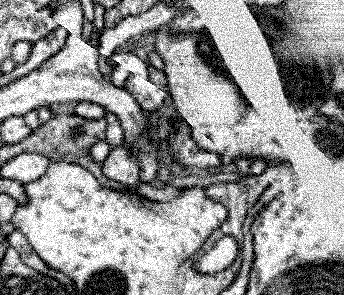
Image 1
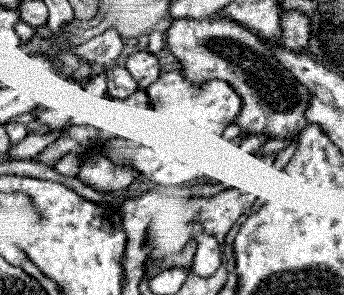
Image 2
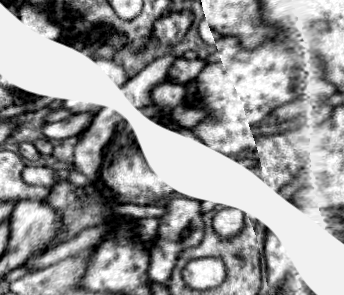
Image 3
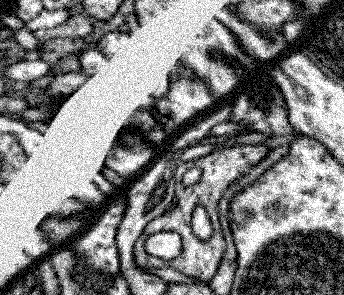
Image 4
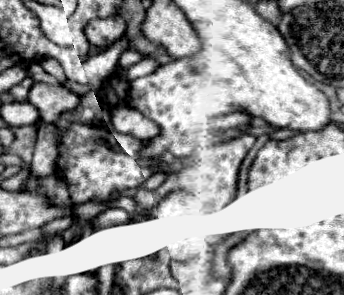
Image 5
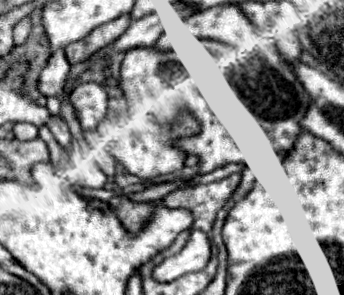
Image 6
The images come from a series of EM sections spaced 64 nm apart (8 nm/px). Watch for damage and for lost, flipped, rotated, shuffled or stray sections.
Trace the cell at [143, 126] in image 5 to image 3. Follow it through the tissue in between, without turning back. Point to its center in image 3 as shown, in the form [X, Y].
[188, 118]

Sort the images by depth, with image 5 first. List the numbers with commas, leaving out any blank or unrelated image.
5, 3, 4, 2, 6, 1

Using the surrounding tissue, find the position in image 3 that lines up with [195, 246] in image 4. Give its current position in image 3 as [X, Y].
[233, 275]

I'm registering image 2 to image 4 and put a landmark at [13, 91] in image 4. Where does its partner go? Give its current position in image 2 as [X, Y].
[35, 142]

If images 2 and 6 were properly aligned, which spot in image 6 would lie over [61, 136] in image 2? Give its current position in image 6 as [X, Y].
[26, 147]

